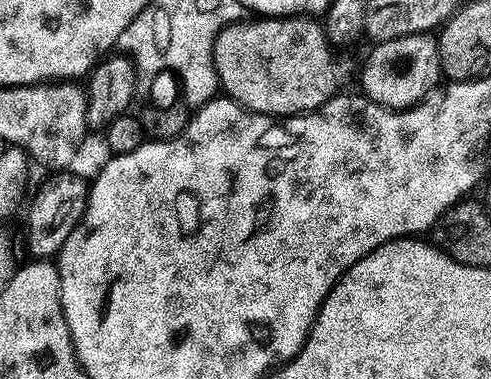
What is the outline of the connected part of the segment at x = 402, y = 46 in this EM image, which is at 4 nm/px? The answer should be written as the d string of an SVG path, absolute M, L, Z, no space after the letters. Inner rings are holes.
M432 34L408 35L398 39L386 39L378 42L377 47L365 61L365 68L360 68L360 90L365 98L384 107L404 109L414 107L425 98L428 91L442 82L441 62L437 40Z

